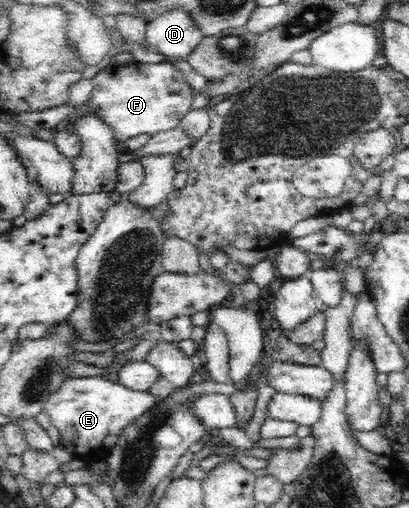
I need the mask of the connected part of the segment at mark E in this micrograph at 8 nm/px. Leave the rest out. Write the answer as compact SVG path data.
M101 375L87 378L69 377L47 397L43 410L47 413L51 425L59 431L63 449L67 450L73 459L83 460L91 466L97 461L106 460L110 451L116 448L124 429L135 423L143 414L150 412L159 402L161 397L153 396L149 391L135 392Z

